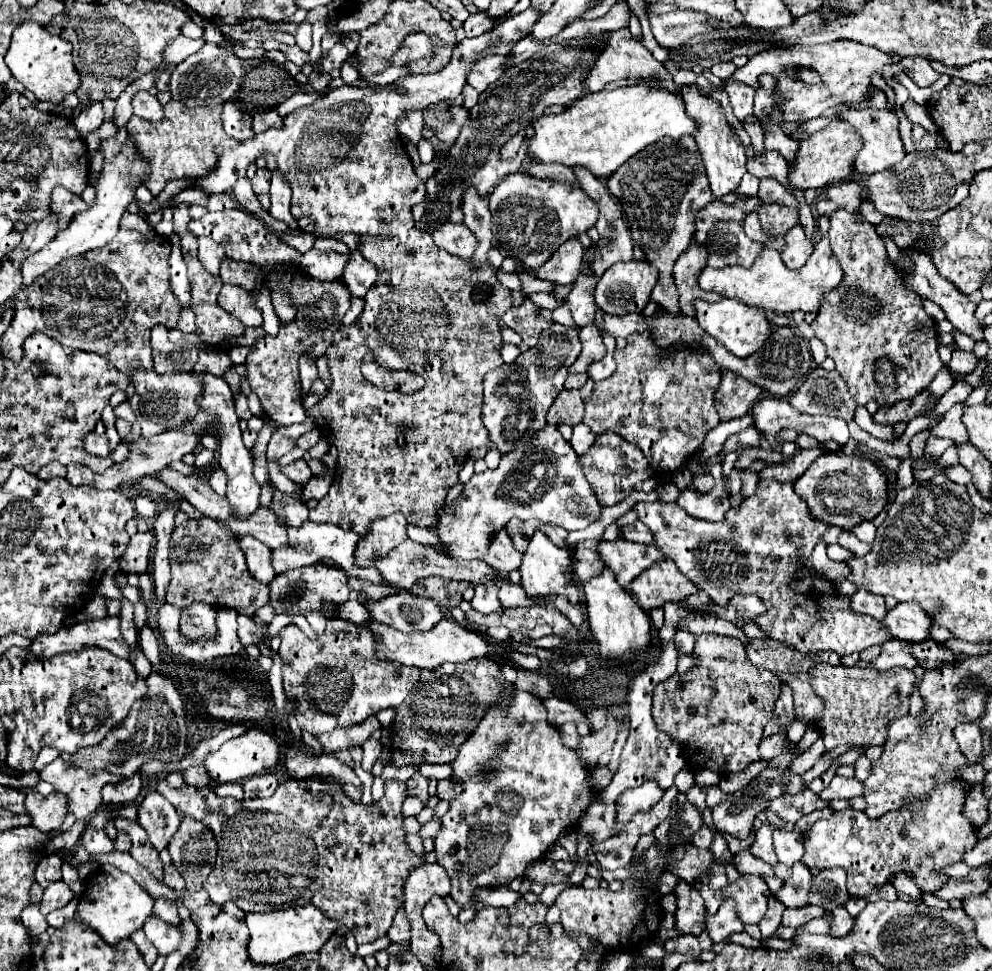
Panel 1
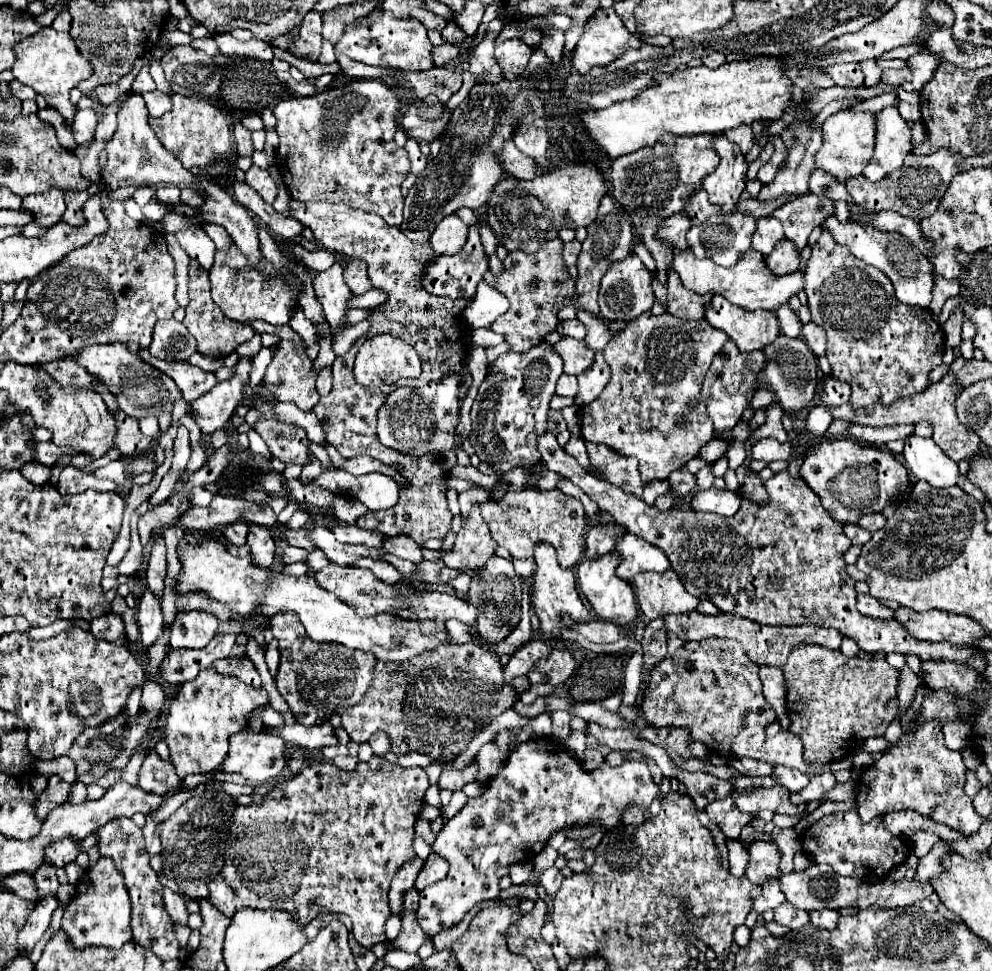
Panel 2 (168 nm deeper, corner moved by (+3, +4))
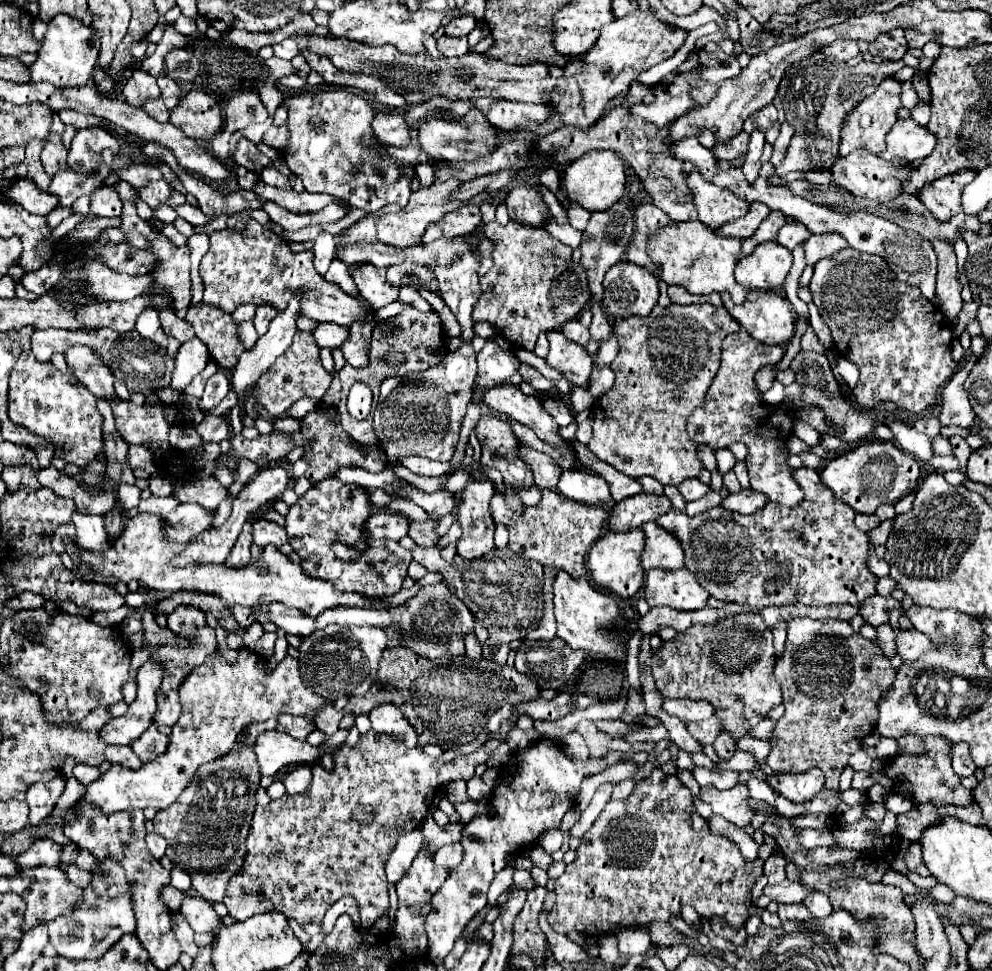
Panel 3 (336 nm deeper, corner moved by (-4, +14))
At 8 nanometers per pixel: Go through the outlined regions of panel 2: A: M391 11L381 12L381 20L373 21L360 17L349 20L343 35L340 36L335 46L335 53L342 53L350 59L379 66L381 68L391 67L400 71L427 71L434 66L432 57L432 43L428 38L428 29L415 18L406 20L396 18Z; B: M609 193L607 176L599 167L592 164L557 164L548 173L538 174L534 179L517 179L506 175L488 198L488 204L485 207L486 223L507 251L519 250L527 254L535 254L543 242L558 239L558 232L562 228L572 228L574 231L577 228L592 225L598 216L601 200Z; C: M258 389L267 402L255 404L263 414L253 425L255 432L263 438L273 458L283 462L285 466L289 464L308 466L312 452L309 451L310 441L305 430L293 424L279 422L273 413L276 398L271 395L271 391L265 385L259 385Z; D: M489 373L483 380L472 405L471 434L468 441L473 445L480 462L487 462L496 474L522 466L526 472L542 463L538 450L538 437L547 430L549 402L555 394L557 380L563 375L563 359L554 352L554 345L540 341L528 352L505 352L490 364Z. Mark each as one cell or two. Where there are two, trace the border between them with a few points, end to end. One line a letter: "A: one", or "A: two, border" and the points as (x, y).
A: one
B: one
C: one
D: one

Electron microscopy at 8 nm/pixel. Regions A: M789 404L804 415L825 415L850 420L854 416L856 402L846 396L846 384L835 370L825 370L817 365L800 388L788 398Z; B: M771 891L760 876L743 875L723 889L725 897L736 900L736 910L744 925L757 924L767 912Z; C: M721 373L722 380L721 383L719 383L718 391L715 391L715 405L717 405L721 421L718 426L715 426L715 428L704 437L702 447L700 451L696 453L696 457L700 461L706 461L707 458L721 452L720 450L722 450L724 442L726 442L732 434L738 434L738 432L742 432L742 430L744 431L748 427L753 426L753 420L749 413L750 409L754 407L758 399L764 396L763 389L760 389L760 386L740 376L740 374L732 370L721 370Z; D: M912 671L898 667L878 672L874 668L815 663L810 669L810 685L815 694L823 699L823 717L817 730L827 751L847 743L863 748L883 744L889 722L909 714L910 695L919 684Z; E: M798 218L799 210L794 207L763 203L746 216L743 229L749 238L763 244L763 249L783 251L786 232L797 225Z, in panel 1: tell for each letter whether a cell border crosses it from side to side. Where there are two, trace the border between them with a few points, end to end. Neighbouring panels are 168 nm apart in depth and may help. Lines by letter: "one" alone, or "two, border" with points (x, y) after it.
A: one
B: one
C: two, border (749, 413), (734, 417), (720, 421)
D: one
E: two, border (755, 210), (761, 230), (767, 237), (767, 240), (762, 243)

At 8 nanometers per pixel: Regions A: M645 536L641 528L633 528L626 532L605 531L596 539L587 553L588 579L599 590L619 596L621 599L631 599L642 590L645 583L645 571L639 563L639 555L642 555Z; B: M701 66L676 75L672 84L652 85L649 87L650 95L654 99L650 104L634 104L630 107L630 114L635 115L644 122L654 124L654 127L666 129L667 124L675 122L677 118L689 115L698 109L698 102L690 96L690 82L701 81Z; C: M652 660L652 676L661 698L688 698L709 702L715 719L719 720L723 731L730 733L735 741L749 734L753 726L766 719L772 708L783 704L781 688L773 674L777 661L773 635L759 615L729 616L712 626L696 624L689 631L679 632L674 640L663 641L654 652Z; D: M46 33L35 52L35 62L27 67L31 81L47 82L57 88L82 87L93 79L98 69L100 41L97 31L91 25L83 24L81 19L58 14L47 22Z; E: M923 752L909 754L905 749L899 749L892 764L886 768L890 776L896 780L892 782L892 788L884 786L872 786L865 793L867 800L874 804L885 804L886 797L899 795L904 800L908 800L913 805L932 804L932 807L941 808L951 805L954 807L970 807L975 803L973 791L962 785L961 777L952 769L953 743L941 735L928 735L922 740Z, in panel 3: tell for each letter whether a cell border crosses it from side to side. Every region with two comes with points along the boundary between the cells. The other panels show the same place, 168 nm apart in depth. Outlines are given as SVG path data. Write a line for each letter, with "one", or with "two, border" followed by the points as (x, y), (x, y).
A: one
B: one
C: one
D: one
E: one

